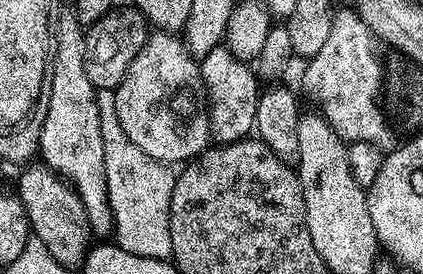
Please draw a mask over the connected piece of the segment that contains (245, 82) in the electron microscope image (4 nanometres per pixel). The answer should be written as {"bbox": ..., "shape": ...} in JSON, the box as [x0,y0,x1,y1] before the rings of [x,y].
{"bbox":[202,44,261,143],"shape":[[[223,44],[214,46],[209,53],[202,55],[203,84],[207,87],[213,134],[220,143],[238,142],[256,129],[261,85],[259,86],[260,79],[256,71],[249,70],[247,66],[248,63],[244,59],[237,57]]]}

